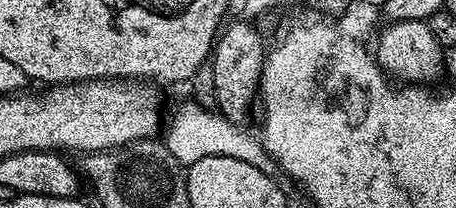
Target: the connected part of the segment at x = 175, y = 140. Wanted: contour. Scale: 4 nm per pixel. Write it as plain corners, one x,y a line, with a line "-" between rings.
181,103
174,109
170,119
168,116
167,126
163,131
163,142
177,162
188,165
203,161
203,157
236,157
238,161
247,161
259,169
269,171
271,160
260,138
256,134
247,135
244,126
232,123
220,113
210,111
197,103

